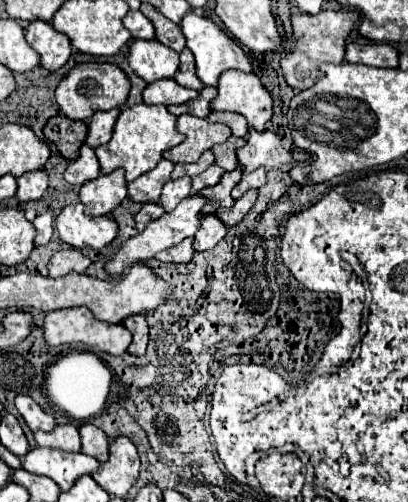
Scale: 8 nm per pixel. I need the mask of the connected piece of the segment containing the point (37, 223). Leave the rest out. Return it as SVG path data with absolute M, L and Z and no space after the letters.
M52 211L36 215L36 219L32 223L36 227L36 245L46 245L52 239L52 233L54 233L54 215L52 215Z

